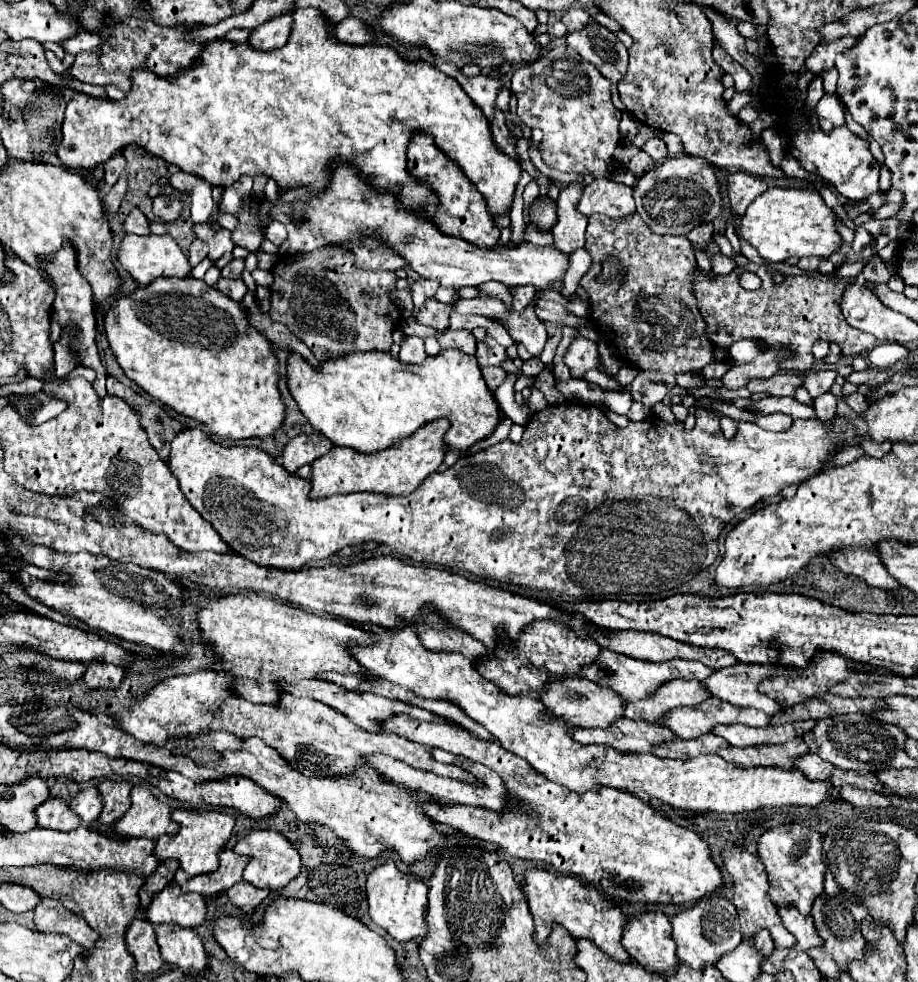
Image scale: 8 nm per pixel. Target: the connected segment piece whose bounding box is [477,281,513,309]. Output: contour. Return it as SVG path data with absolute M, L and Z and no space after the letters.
M489 281L489 283L479 285L477 289L479 289L479 293L481 293L483 297L497 297L497 299L501 299L501 301L505 303L507 309L513 309L511 297L509 297L509 291L507 291L505 285L501 285L501 283L497 283L497 281Z

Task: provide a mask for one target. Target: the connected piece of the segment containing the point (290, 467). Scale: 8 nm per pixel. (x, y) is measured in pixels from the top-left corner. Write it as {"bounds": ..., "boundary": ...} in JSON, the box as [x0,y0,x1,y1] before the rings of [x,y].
{"bounds":[281,433,333,473],"boundary":[[[313,433],[313,443],[309,435],[297,435],[285,445],[281,453],[281,465],[289,473],[295,473],[299,467],[311,465],[317,457],[329,453],[331,449],[333,449],[333,443],[321,433]]]}

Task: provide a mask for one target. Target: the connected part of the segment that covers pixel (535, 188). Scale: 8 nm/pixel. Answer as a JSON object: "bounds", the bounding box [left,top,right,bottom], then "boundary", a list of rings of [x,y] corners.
{"bounds":[523,179,539,225],"boundary":[[[531,179],[527,185],[525,185],[525,191],[523,191],[523,201],[524,201],[524,209],[523,209],[523,215],[524,215],[524,221],[525,225],[529,225],[529,216],[527,215],[527,205],[535,199],[539,195],[539,185],[537,185],[537,181],[535,179]]]}

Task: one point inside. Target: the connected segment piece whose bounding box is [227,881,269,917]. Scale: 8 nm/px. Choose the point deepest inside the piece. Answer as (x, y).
(245, 897)

